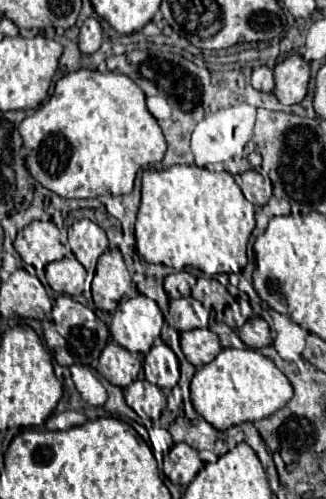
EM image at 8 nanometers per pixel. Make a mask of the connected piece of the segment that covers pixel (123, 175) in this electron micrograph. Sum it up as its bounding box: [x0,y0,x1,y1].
[19,69,167,199]

